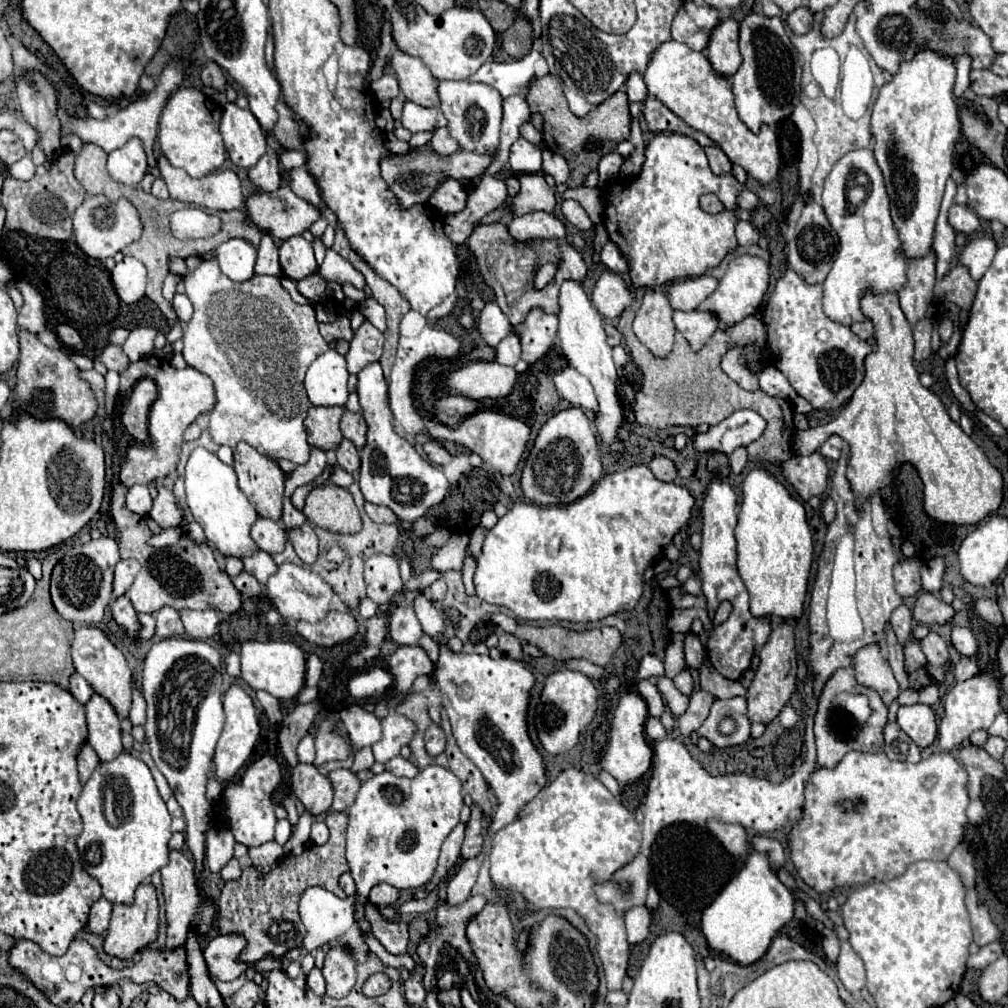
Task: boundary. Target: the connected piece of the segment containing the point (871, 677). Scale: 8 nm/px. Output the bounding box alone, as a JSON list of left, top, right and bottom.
[853,644,899,706]

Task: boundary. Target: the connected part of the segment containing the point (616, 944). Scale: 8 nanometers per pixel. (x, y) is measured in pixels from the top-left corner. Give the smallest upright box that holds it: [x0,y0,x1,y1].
[491,770,641,990]

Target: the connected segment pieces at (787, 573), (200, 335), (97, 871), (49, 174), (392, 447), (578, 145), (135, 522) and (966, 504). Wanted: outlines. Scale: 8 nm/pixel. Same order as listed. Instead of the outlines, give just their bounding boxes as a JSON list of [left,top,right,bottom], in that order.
[[735,468,813,620],[183,260,329,464],[77,752,171,904],[1,152,85,241],[357,362,449,522],[527,74,631,188],[111,486,241,614],[795,294,1003,524]]

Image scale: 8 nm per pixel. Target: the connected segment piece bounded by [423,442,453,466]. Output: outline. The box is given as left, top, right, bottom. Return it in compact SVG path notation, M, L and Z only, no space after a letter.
M427 442L423 448L425 448L425 454L429 456L429 460L433 460L435 464L443 466L443 464L449 464L453 460L453 456L443 446L439 446L435 442Z

